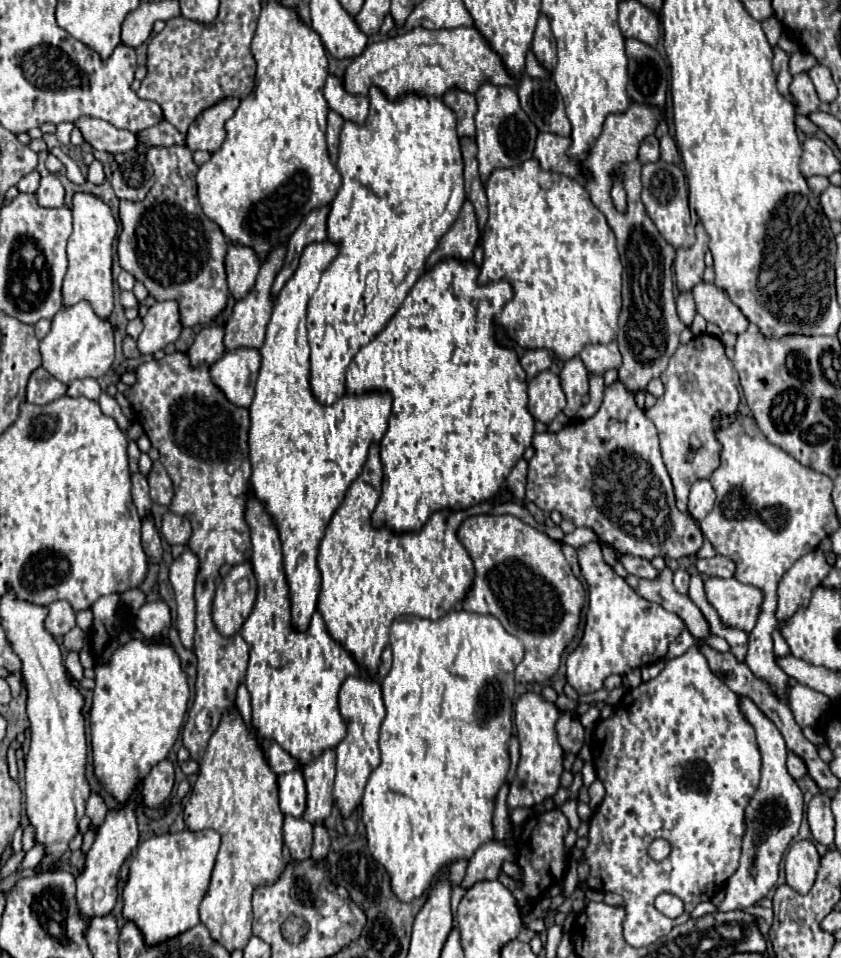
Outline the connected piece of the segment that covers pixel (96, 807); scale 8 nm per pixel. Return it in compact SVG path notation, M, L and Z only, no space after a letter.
M92 794L90 800L88 800L88 804L86 804L86 816L92 820L94 832L102 826L104 818L106 818L106 812L108 812L108 810L106 810L106 804L104 804L102 796L100 796L100 794Z

